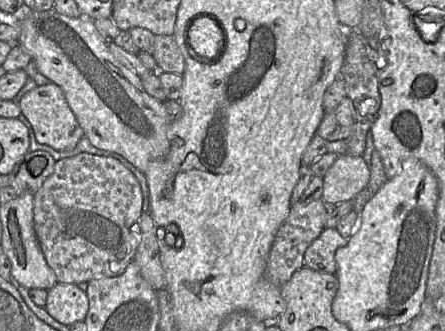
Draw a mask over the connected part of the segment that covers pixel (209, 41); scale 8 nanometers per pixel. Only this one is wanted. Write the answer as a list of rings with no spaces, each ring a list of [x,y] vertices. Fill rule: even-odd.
[[[200,16],[189,26],[188,40],[194,52],[206,59],[215,60],[222,53],[225,37],[217,21],[211,17]]]

